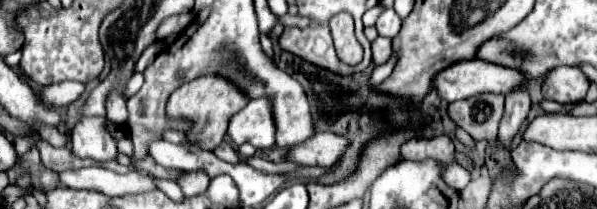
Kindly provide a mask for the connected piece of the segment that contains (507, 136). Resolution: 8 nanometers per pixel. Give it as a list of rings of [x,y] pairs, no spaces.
[[[517,86],[515,90],[511,90],[505,96],[505,112],[503,112],[503,118],[499,124],[499,140],[507,152],[511,150],[513,136],[521,130],[521,124],[527,118],[529,106],[531,106],[531,102],[529,102],[529,94],[527,94],[525,86]]]

